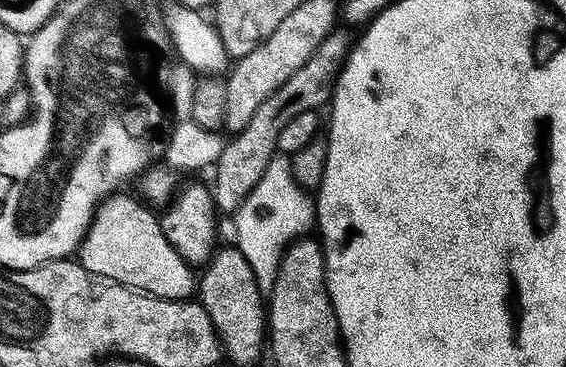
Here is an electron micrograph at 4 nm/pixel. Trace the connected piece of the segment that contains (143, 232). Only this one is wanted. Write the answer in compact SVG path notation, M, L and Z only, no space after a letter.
M111 194L97 206L88 232L78 248L78 261L83 267L90 269L90 273L98 273L105 281L130 285L134 289L163 299L188 299L191 291L193 294L198 287L197 276L192 276L193 268L176 252L174 245L166 241L166 233L162 233L157 212L147 211L152 209L145 206L139 198L131 199L124 194Z

